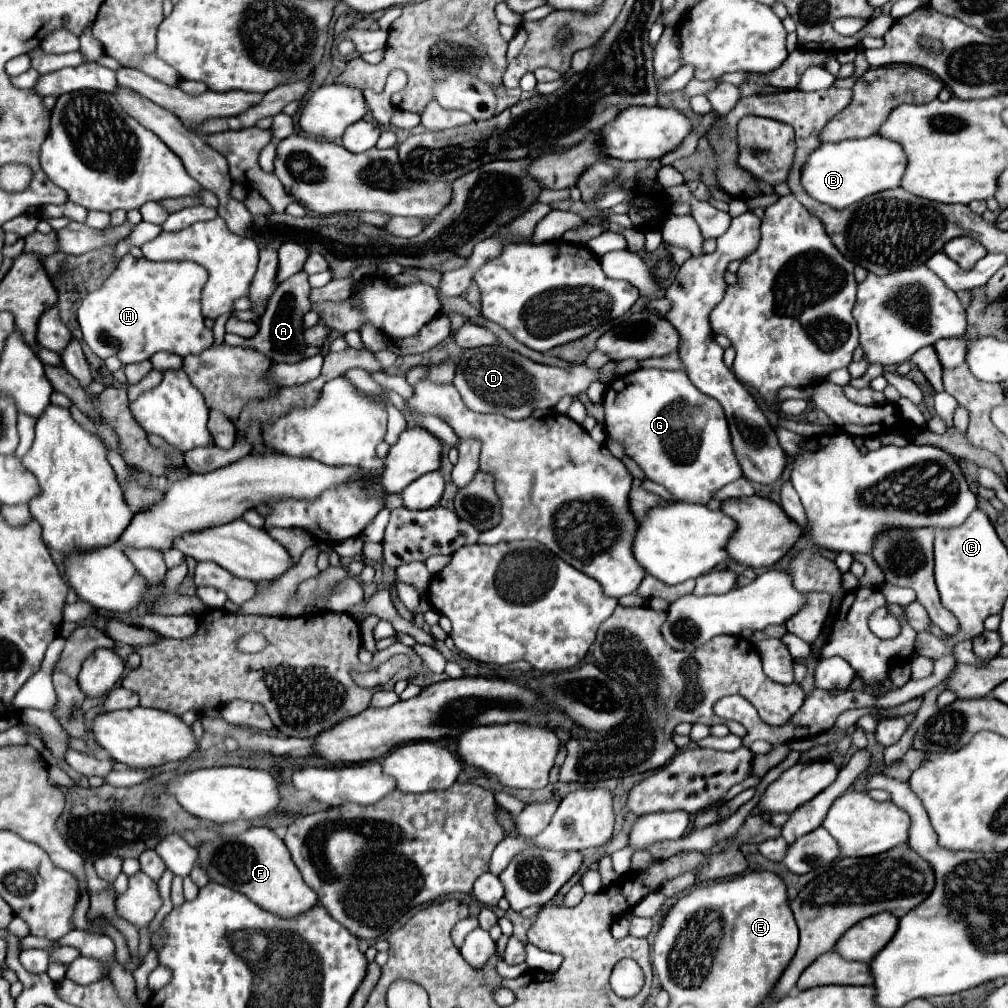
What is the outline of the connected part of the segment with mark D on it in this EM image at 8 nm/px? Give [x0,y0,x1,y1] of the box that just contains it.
[454,346,600,420]

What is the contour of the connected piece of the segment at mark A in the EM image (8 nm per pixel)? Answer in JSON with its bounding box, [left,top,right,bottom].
[224,270,312,364]

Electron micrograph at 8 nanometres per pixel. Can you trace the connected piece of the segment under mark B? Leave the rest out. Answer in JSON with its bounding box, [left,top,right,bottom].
[802,136,908,208]

